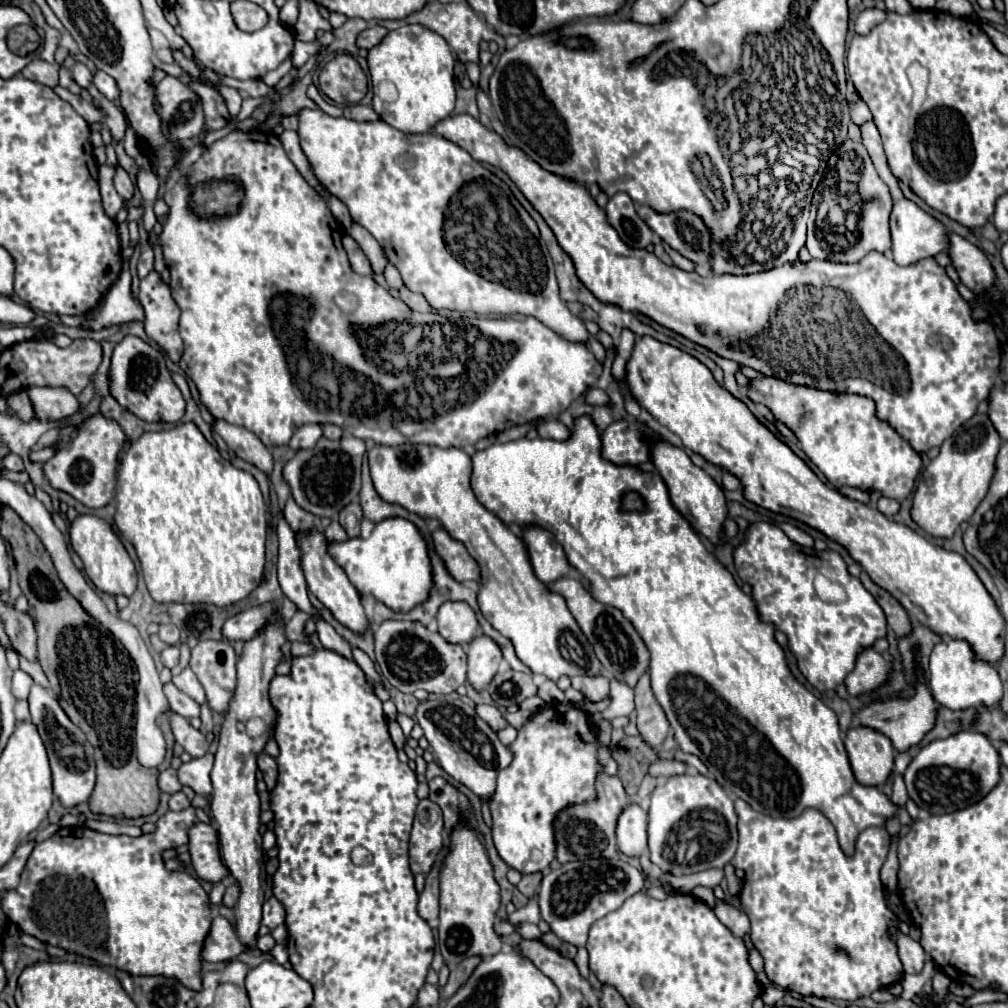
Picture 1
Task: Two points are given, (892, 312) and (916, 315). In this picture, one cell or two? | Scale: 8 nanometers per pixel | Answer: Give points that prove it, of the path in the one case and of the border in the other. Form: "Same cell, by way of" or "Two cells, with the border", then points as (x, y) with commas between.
Same cell, by way of (901, 320)

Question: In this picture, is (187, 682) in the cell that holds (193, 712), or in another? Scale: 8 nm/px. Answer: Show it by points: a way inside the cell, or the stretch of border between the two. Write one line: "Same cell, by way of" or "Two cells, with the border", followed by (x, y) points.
Two cells, with the border (172, 681), (178, 690), (193, 698), (200, 705)

